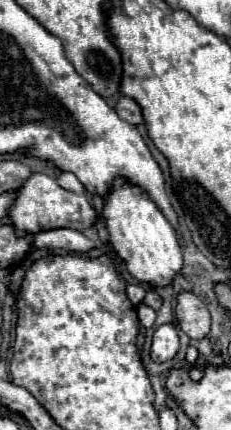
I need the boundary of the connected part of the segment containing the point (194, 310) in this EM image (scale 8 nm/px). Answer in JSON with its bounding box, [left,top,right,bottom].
[175,291,211,339]

